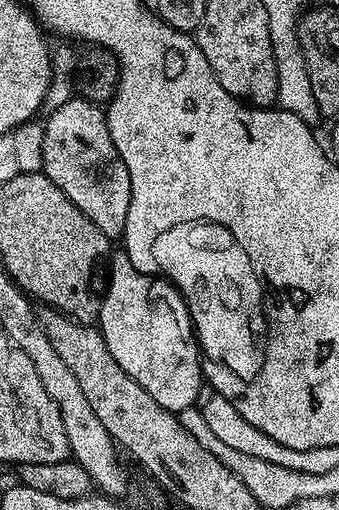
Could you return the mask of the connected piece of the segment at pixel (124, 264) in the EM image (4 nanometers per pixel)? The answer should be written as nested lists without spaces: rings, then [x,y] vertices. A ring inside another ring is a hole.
[[[129,256],[112,257],[105,297],[101,299],[99,331],[107,342],[107,350],[111,350],[111,358],[115,358],[115,362],[119,362],[119,366],[123,366],[123,370],[127,370],[159,406],[180,414],[198,403],[203,356],[188,311],[181,310],[178,316],[173,312],[157,312],[149,280],[146,273],[131,266]]]

